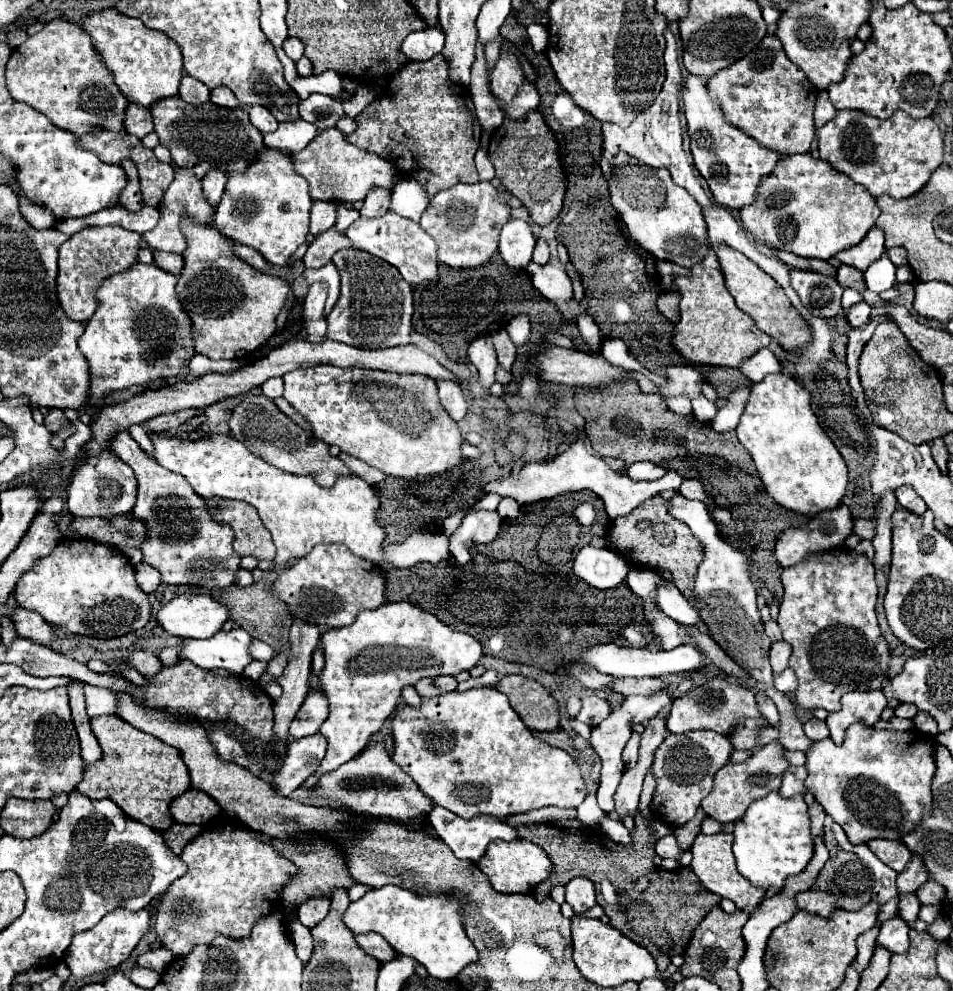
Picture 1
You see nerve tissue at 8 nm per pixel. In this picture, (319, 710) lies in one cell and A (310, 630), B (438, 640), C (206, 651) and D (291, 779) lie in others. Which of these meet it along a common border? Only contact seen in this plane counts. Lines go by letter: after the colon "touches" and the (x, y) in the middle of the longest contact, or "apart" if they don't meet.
A: touches (295, 714)
B: touches (328, 705)
C: apart
D: touches (303, 736)

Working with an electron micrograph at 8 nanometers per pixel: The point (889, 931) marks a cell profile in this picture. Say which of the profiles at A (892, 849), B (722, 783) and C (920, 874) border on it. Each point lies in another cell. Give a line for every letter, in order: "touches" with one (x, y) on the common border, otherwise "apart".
A: apart
B: apart
C: apart

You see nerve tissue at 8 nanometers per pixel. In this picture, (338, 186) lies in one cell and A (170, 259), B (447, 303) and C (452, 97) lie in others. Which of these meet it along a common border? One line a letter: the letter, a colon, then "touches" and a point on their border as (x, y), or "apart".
A: apart
B: apart
C: touches (374, 153)

